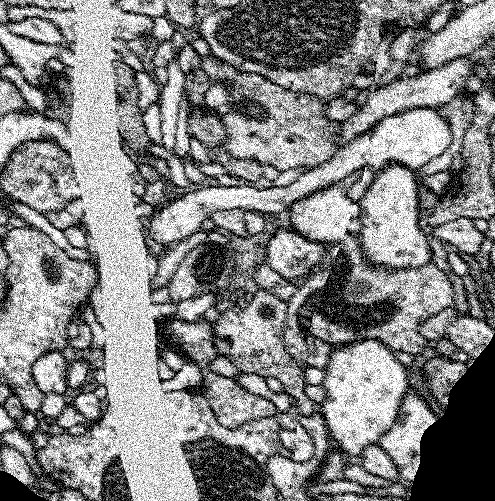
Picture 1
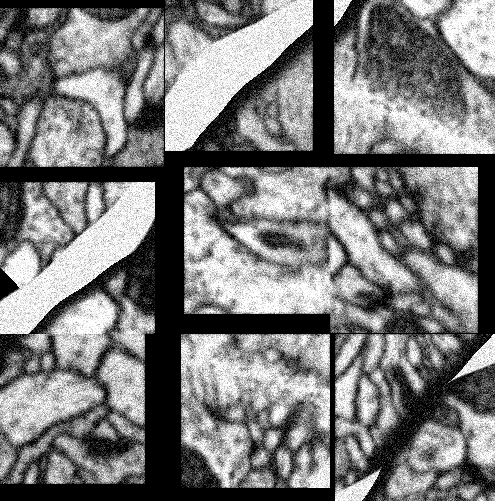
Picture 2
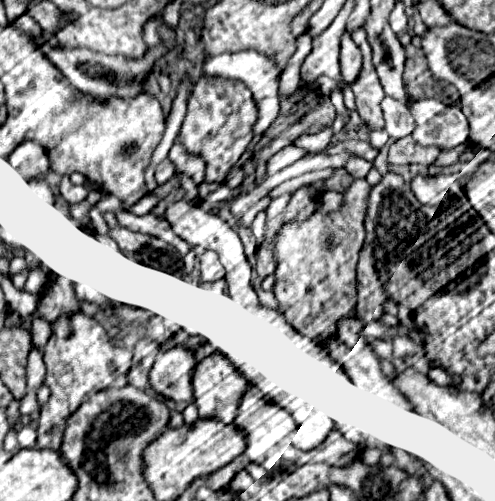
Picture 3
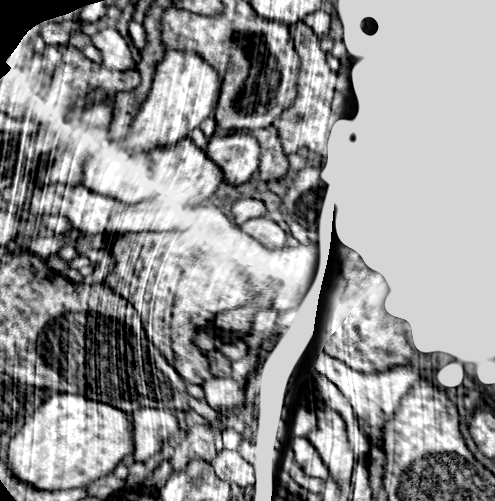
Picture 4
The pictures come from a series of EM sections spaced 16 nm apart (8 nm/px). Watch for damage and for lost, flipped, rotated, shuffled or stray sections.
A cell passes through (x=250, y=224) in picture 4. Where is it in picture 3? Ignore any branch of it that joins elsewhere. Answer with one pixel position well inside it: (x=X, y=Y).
(x=211, y=270)

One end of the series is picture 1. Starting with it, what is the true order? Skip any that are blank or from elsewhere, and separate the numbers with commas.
1, 3, 2, 4

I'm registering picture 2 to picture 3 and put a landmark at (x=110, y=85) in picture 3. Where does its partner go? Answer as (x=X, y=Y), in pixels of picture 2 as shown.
(x=299, y=253)

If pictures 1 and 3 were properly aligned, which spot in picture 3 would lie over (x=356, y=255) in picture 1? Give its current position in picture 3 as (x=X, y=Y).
(x=151, y=437)

